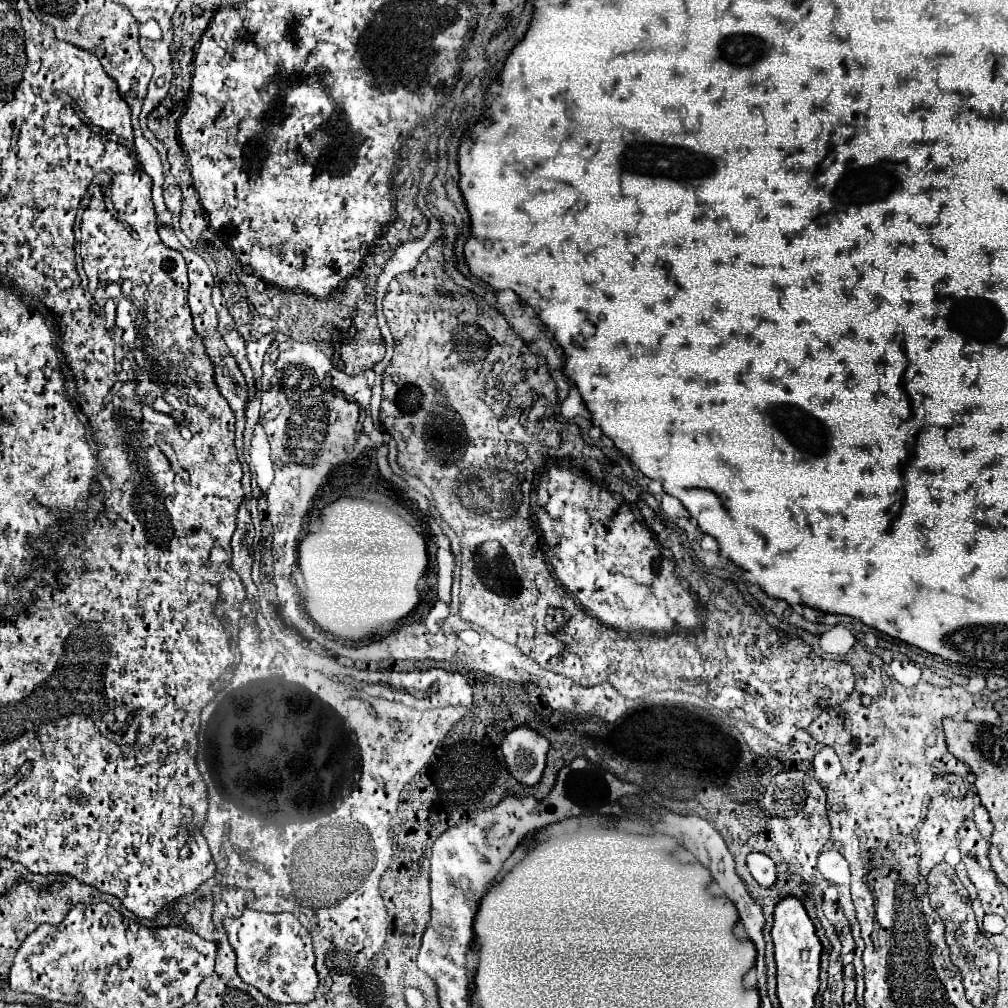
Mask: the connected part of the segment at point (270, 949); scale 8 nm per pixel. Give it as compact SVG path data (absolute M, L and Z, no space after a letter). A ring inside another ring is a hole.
M246 909L236 919L224 917L222 925L236 951L236 971L244 983L254 985L262 995L278 1003L308 1003L314 999L318 975L314 969L312 939L292 913L272 915Z

